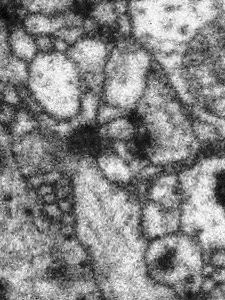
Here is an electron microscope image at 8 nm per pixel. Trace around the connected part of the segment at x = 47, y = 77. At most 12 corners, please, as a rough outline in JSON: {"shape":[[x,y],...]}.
{"shape":[[62,45],[37,50],[28,91],[43,113],[69,123],[85,89]]}

